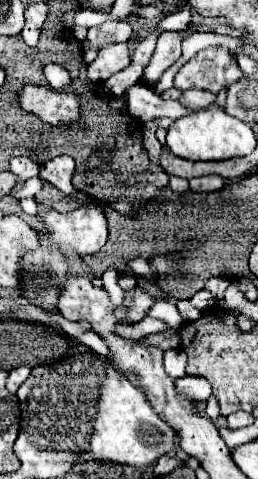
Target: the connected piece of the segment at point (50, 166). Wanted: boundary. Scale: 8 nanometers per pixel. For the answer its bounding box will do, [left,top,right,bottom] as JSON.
[40,156,77,194]

